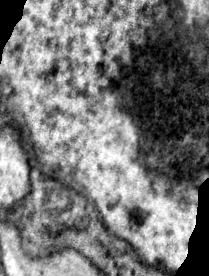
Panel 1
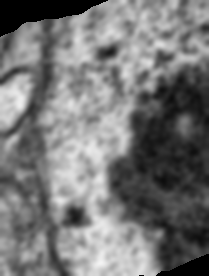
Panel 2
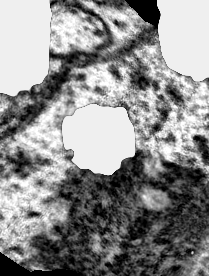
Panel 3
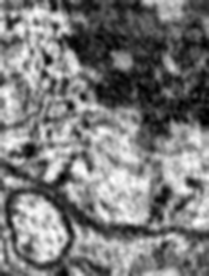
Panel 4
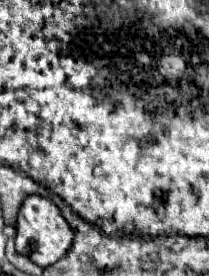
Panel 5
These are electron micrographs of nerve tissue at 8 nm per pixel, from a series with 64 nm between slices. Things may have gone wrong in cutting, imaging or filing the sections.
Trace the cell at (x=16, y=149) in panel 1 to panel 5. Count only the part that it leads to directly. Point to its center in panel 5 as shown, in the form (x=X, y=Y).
(x=43, y=236)

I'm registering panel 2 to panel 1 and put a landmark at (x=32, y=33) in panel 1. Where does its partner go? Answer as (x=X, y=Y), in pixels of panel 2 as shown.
(x=120, y=7)

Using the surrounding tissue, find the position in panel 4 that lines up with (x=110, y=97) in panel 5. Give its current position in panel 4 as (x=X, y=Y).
(x=110, y=92)

